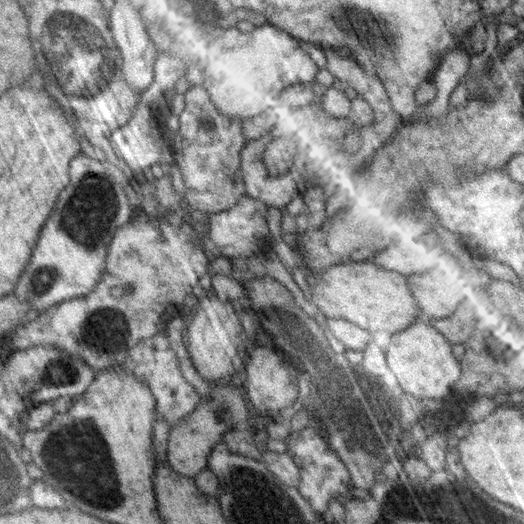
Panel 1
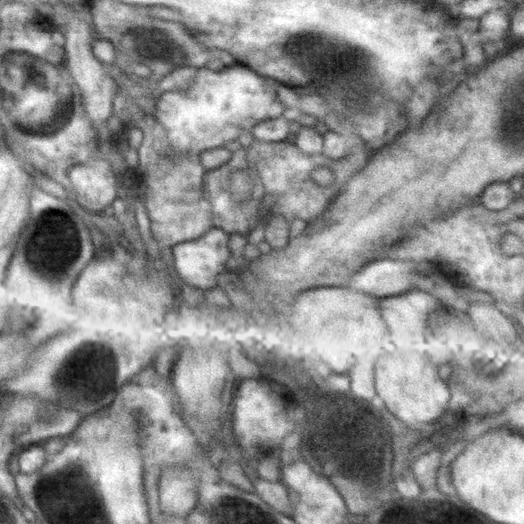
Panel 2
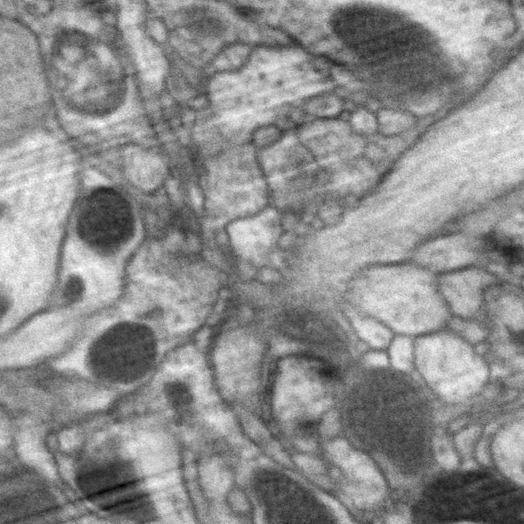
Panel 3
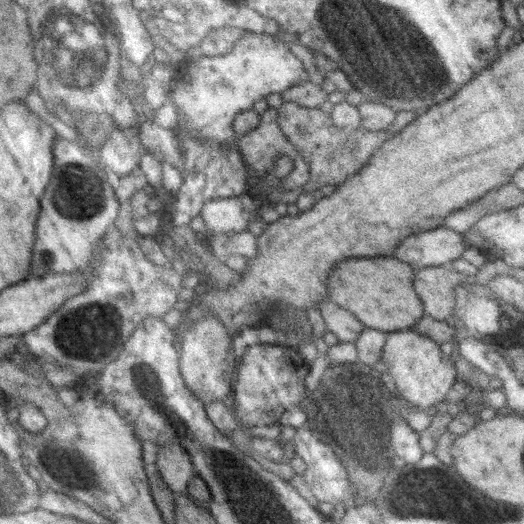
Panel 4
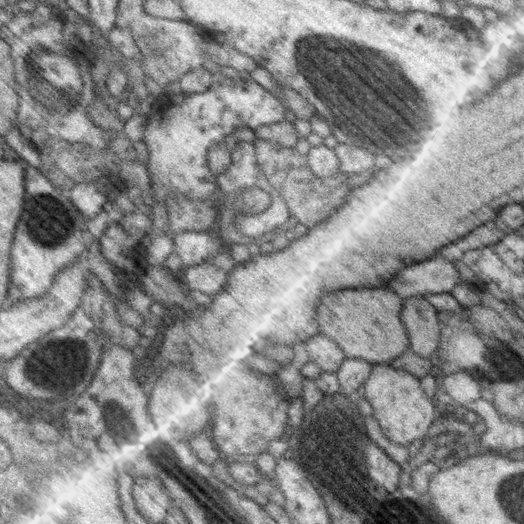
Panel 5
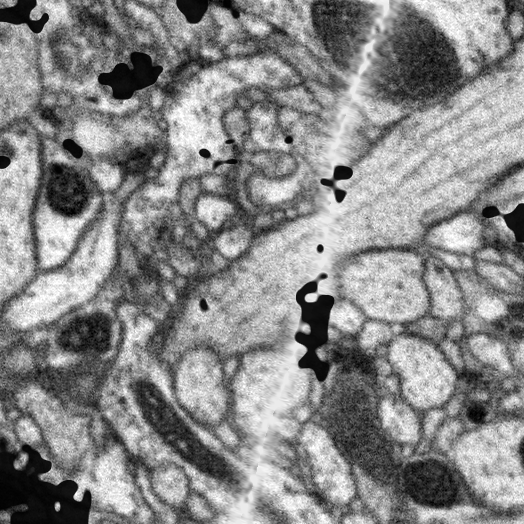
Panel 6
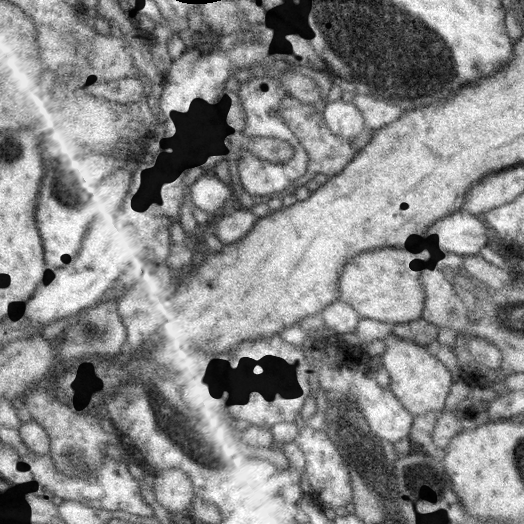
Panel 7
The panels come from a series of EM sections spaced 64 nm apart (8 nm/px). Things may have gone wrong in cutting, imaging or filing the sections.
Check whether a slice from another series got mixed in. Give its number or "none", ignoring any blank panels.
none

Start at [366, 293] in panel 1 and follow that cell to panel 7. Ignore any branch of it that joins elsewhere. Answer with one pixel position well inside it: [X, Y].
[384, 286]

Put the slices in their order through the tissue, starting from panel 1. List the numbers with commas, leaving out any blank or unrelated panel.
1, 2, 3, 4, 5, 6, 7

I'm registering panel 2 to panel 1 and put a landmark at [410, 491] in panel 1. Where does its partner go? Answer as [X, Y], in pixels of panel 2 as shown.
[404, 514]

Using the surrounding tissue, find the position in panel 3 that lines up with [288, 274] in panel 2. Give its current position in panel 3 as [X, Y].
[342, 251]

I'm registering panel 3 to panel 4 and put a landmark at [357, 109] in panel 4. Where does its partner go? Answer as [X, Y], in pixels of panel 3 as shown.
[375, 116]

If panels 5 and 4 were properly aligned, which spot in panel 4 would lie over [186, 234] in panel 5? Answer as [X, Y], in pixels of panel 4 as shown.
[212, 196]

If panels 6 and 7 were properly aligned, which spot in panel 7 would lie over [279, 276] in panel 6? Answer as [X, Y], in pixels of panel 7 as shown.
[277, 263]

